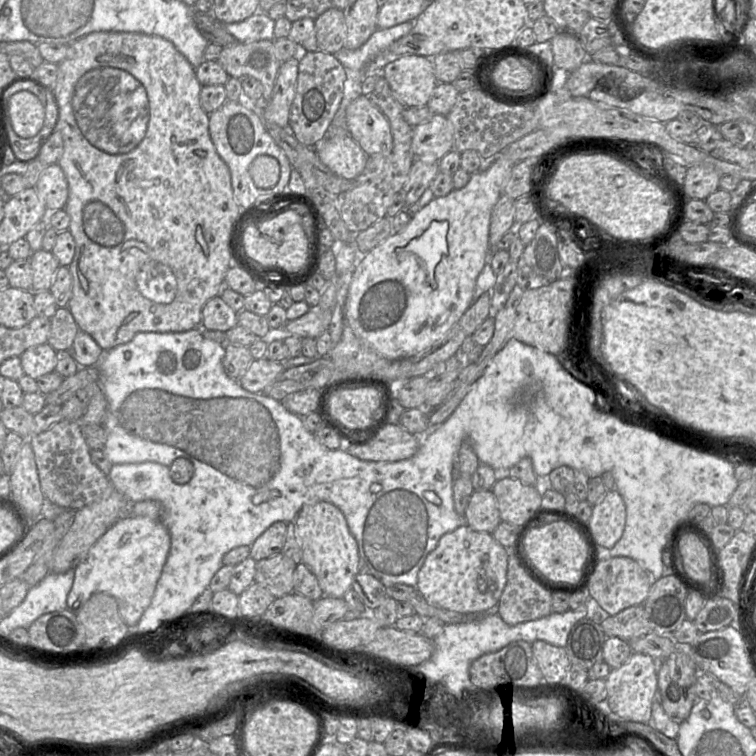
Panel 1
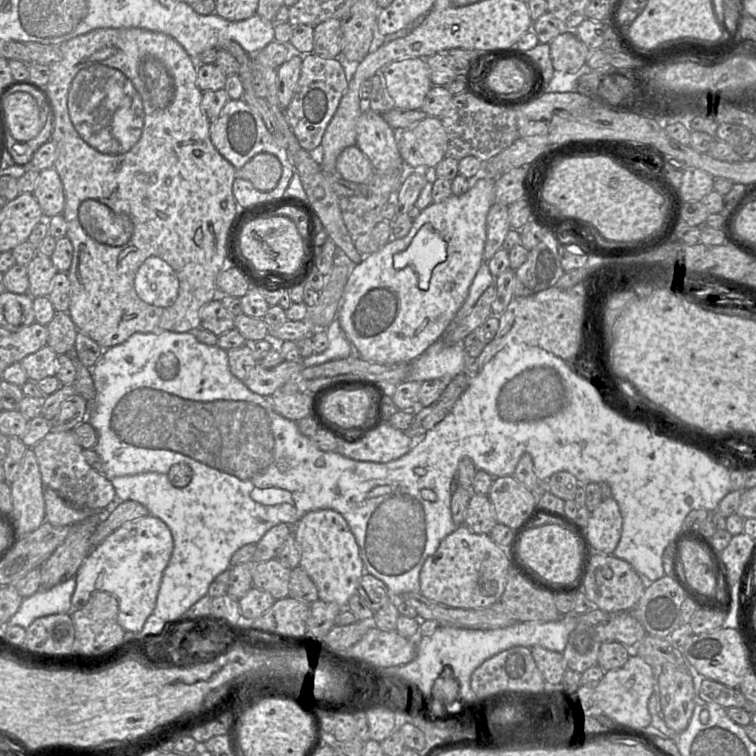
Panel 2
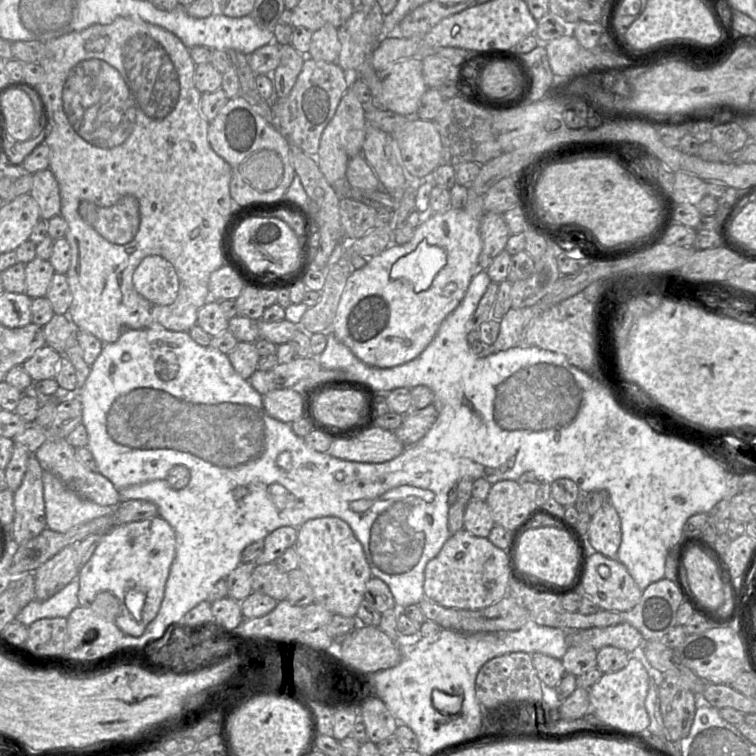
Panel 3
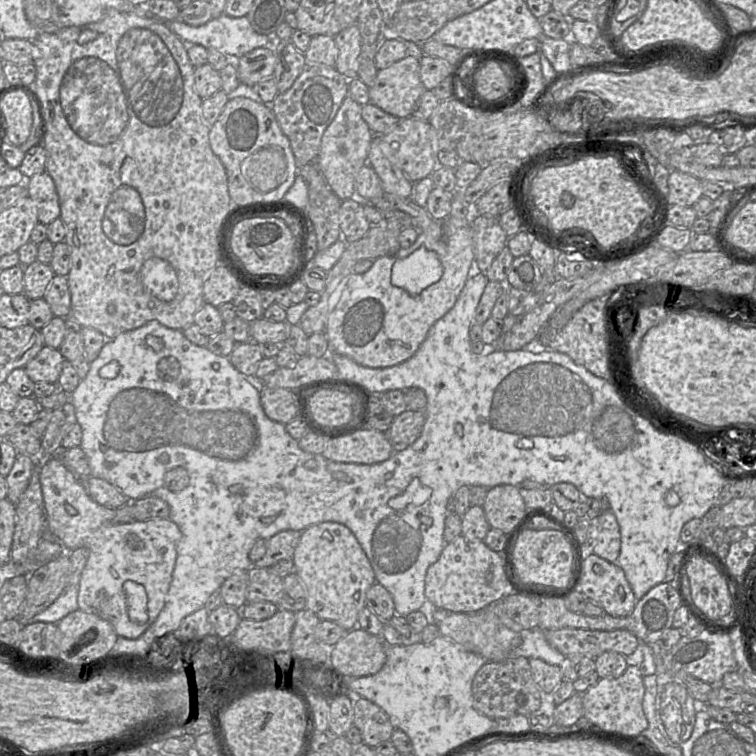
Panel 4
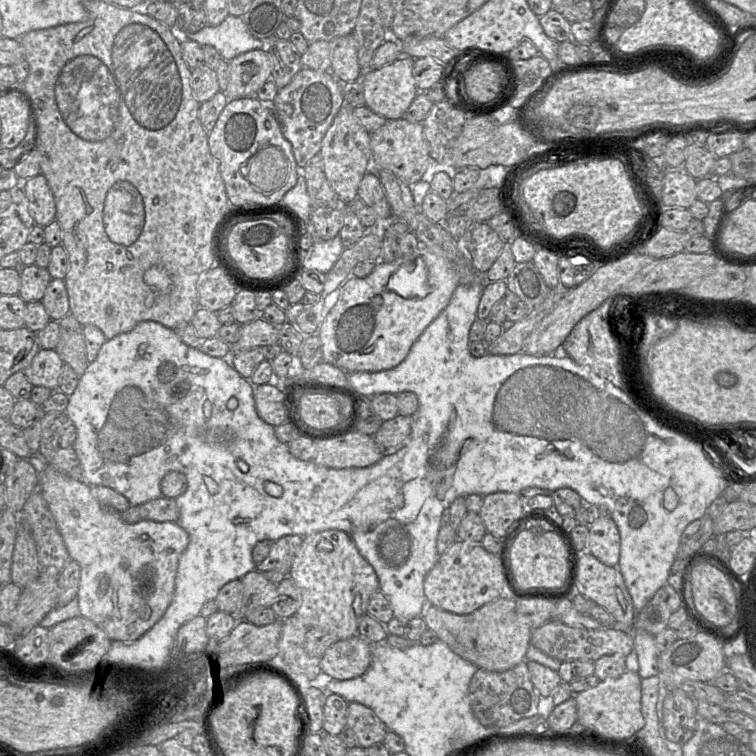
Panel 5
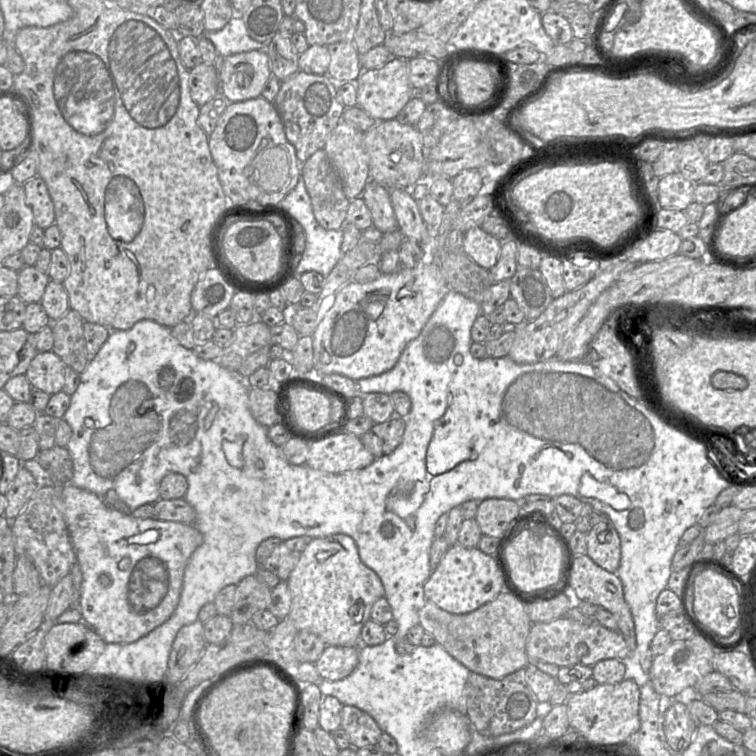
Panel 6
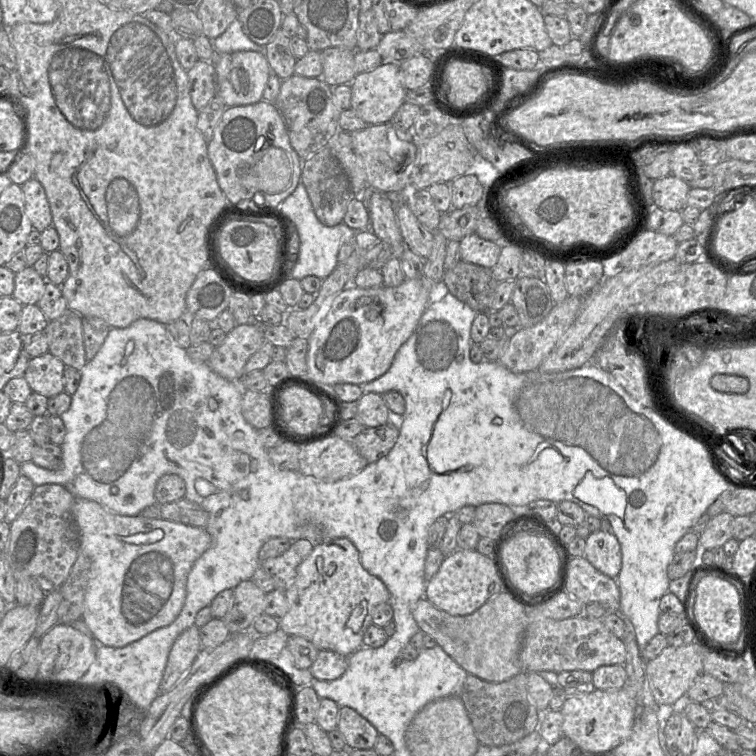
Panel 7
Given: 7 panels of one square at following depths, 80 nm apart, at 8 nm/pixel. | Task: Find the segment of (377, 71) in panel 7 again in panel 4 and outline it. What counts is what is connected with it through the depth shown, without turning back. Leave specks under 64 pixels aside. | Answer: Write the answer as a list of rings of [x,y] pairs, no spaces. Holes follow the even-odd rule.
[[[410,52],[402,60],[378,70],[368,93],[371,104],[398,119],[405,119],[411,116],[424,91],[419,54]]]

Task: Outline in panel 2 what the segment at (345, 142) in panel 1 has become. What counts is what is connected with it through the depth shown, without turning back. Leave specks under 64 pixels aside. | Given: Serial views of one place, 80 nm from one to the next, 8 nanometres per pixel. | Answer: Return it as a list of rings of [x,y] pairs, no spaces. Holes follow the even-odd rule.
[[[357,145],[345,148],[336,160],[336,172],[345,180],[356,184],[368,184],[375,169]]]

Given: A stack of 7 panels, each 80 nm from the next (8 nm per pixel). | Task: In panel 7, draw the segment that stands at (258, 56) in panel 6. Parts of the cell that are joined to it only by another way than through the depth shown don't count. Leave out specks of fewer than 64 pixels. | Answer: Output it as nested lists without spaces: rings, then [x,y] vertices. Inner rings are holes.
[[[237,51],[219,56],[215,64],[217,96],[222,98],[226,107],[254,104],[263,100],[271,70],[266,57],[255,51]]]

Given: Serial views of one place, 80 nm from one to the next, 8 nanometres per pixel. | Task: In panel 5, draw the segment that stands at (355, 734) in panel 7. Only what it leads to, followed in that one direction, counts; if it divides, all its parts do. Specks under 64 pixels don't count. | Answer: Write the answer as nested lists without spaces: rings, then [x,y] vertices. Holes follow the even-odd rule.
[[[350,702],[348,705],[347,726],[354,731],[358,746],[362,748],[383,742],[388,731],[372,709],[357,702]]]

